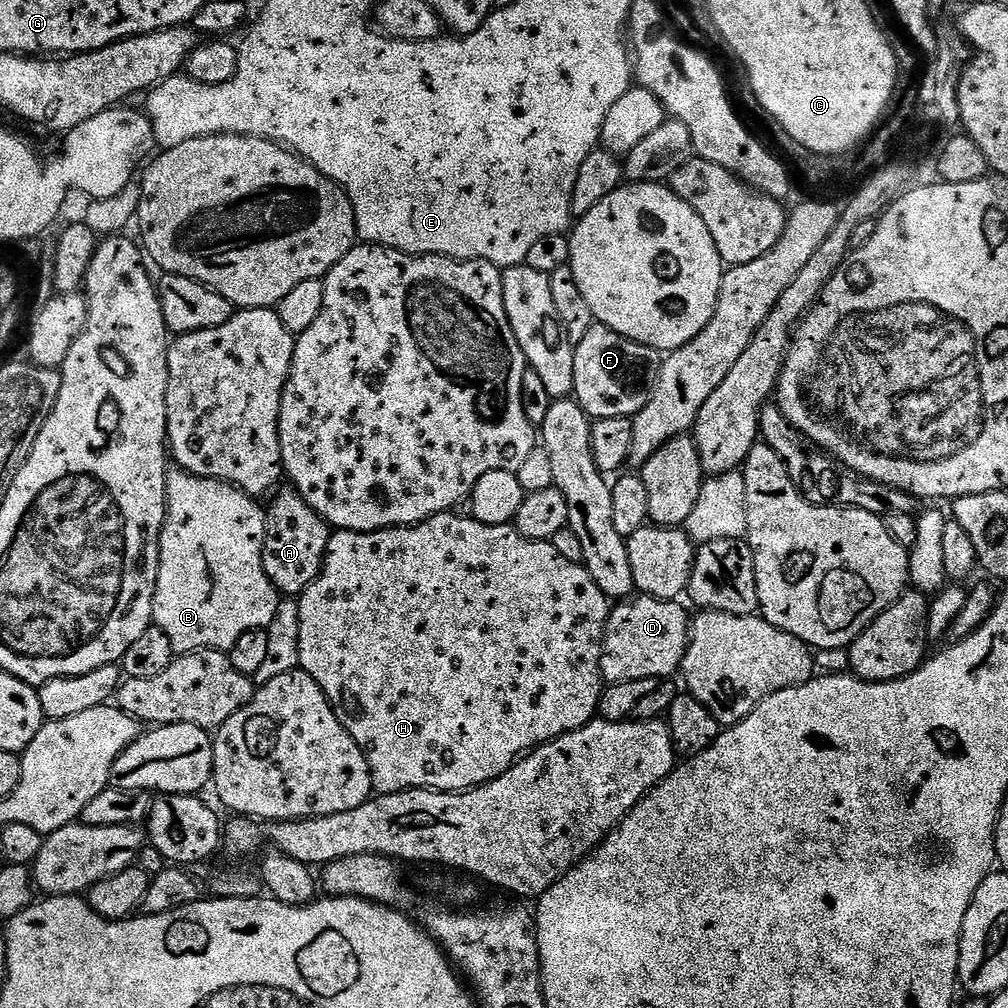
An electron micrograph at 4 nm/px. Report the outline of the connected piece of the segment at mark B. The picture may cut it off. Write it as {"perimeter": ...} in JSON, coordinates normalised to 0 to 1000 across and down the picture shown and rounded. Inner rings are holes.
{"perimeter":[[[182,466],[168,467],[165,486],[167,487],[167,509],[159,531],[159,561],[157,562],[155,588],[151,598],[151,618],[154,622],[160,623],[169,633],[172,648],[195,647],[201,643],[212,643],[215,647],[225,647],[232,641],[232,637],[236,637],[236,633],[240,633],[240,629],[257,623],[265,625],[269,617],[272,616],[272,609],[275,608],[280,594],[262,564],[262,539],[266,533],[266,514],[263,501],[255,493],[245,492],[239,484],[233,484],[231,480],[226,480],[223,476],[200,474]]]}

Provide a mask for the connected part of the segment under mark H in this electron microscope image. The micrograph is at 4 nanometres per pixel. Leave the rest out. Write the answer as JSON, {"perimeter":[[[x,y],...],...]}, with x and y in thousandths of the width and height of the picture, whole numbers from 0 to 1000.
{"perimeter":[[[439,508],[425,516],[420,516],[418,520],[406,520],[403,524],[380,524],[374,528],[330,527],[325,533],[325,549],[321,551],[321,564],[317,566],[315,574],[302,586],[302,590],[296,595],[299,611],[297,662],[306,667],[308,673],[312,673],[312,677],[315,677],[315,681],[319,681],[323,692],[329,697],[330,704],[333,705],[333,711],[339,716],[339,720],[347,728],[347,732],[351,732],[351,736],[355,736],[355,740],[360,744],[367,760],[370,783],[377,788],[403,786],[406,782],[427,782],[431,786],[462,786],[466,782],[485,778],[490,772],[502,768],[502,764],[506,764],[513,754],[527,746],[528,743],[535,742],[537,738],[545,738],[547,734],[552,734],[563,726],[568,726],[584,718],[592,709],[595,701],[595,688],[601,679],[599,672],[595,670],[595,654],[597,653],[597,637],[605,606],[605,596],[601,589],[597,589],[597,585],[593,585],[593,577],[589,577],[589,573],[585,573],[585,569],[578,560],[570,560],[558,554],[558,550],[554,550],[554,546],[550,546],[550,542],[545,537],[518,534],[518,530],[514,530],[514,526],[508,520],[486,522],[469,516],[464,510],[452,511],[448,508]]]}

